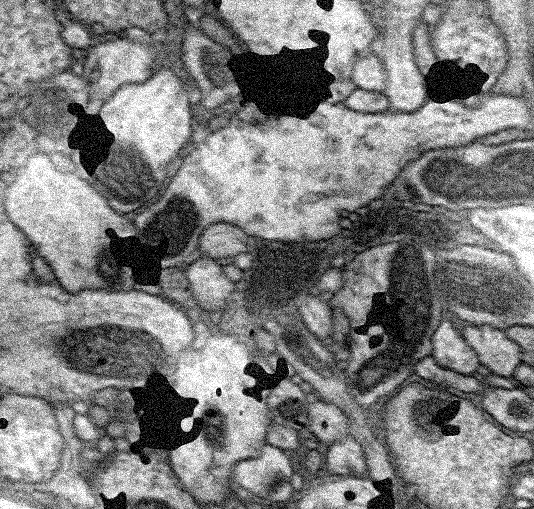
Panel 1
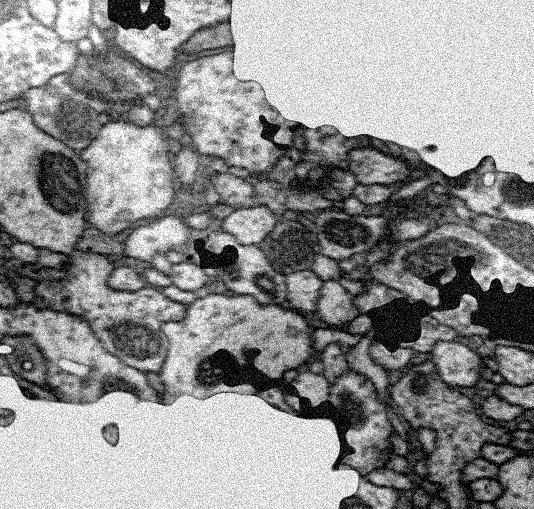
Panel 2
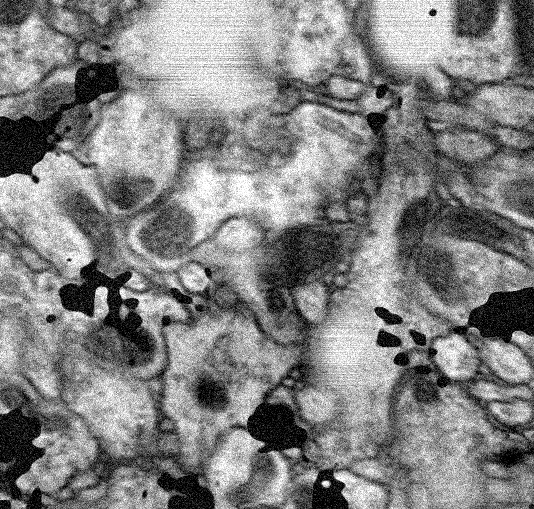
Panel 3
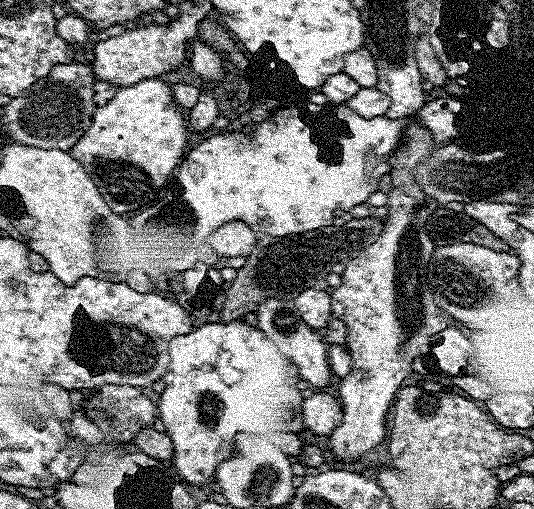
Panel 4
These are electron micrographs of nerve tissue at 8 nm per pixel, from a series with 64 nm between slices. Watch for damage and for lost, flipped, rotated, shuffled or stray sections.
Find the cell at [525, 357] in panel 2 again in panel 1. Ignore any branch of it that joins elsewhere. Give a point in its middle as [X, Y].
[494, 349]

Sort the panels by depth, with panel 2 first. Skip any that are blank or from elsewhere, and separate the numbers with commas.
2, 3, 4, 1

